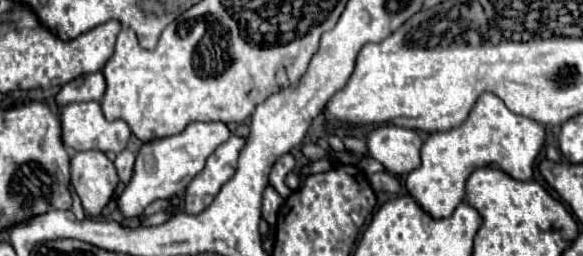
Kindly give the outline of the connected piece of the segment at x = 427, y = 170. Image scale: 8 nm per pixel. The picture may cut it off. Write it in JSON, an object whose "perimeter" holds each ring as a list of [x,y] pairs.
{"perimeter":[[[483,94],[461,126],[433,132],[423,142],[421,166],[405,178],[407,192],[431,218],[449,218],[465,198],[465,180],[477,168],[491,166],[515,180],[529,180],[543,140],[545,128],[541,124],[511,112],[495,94]]]}

